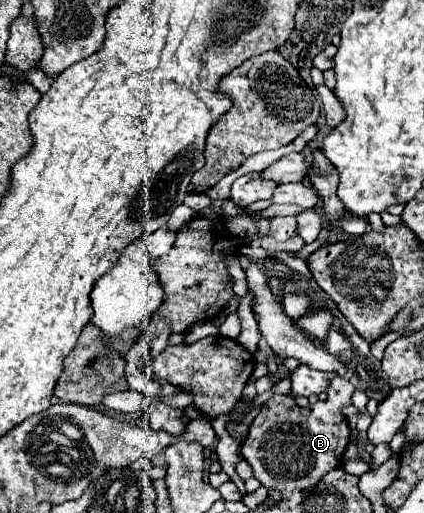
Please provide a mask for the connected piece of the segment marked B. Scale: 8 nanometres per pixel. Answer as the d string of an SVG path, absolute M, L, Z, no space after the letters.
M334 377L326 391L326 401L316 401L312 407L300 407L292 397L272 395L256 419L252 421L246 439L240 443L240 455L252 465L254 477L272 491L302 493L302 489L320 483L320 479L340 467L342 455L350 443L350 427L342 415L342 407L350 405L354 385L348 379Z

